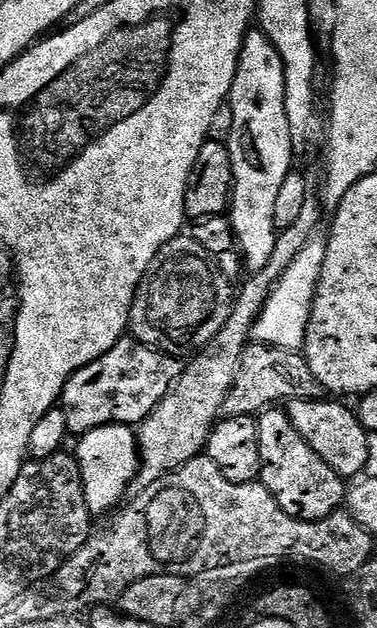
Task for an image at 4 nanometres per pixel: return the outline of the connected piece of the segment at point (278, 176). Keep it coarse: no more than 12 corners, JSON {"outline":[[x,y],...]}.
{"outline":[[235,94],[233,232],[250,273],[276,246],[292,173],[286,94]]}

